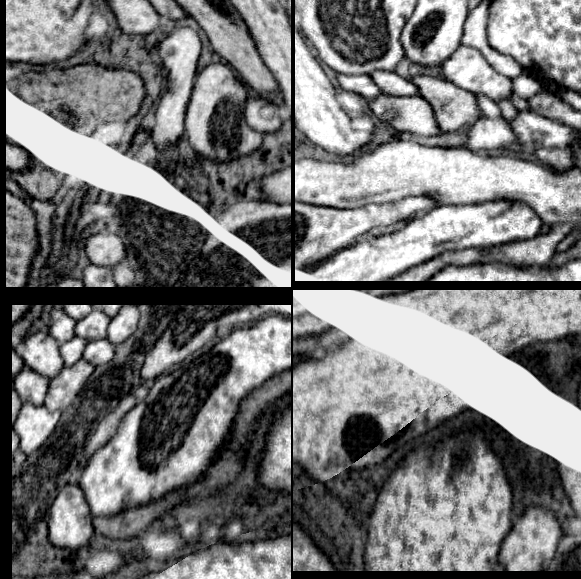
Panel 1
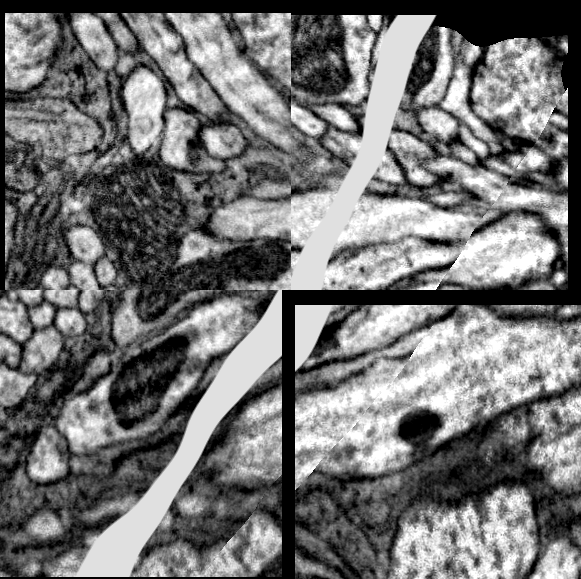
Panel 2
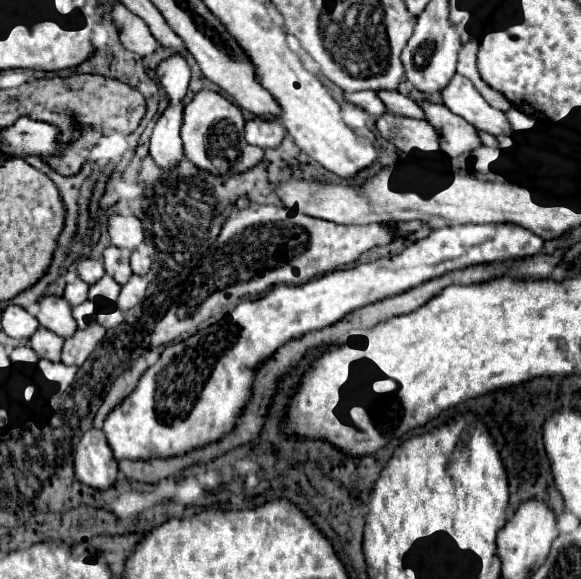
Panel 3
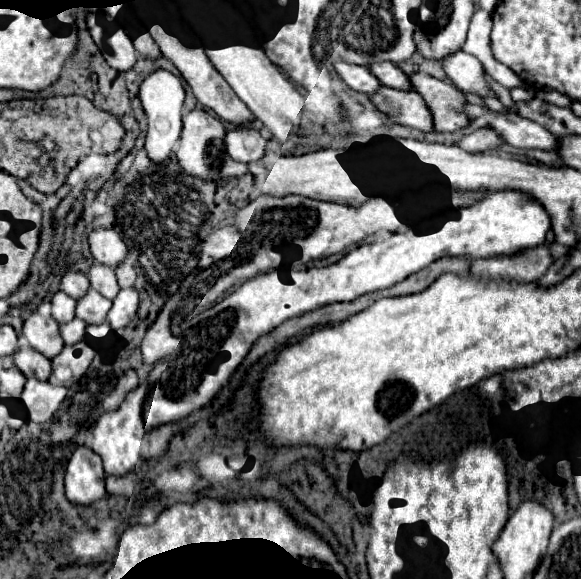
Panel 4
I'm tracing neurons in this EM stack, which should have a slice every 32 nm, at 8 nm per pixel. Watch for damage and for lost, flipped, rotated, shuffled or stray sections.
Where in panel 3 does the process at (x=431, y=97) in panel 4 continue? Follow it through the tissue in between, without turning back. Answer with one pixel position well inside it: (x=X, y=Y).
(x=457, y=138)

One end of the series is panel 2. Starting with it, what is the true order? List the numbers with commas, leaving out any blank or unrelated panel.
2, 4, 1, 3

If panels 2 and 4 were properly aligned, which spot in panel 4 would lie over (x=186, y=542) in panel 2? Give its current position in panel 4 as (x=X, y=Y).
(x=209, y=506)

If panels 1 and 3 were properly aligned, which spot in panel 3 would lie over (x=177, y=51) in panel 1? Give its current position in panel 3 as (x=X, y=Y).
(x=169, y=75)

